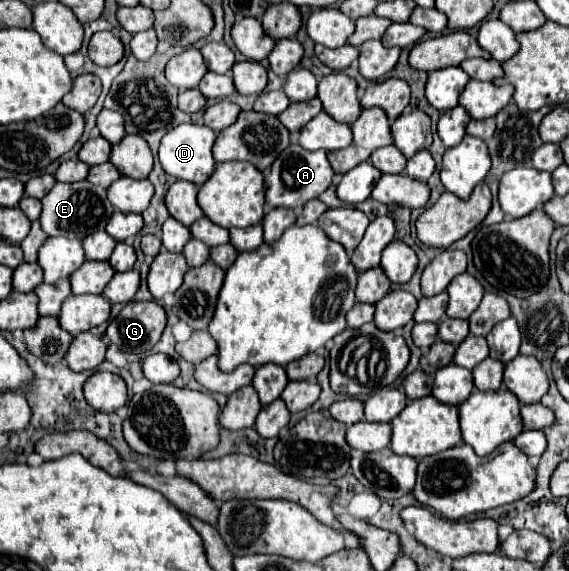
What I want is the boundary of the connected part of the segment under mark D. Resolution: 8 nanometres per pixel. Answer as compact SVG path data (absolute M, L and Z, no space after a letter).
M180 124L180 126L168 130L168 134L164 134L164 138L160 142L160 152L158 152L160 164L166 174L170 174L178 180L188 180L188 182L194 182L196 186L202 186L210 178L210 174L216 166L216 162L212 158L214 142L216 142L216 134L208 126Z

